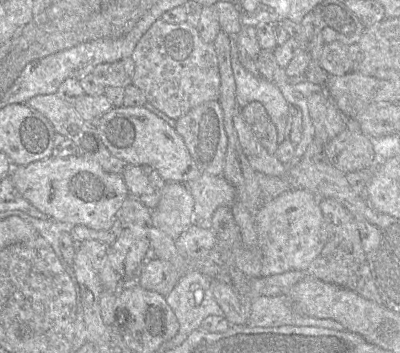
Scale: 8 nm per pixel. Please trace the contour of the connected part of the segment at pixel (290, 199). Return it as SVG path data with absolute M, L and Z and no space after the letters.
M290 188L265 203L256 213L252 213L257 233L256 246L262 255L262 277L281 274L290 270L306 270L319 256L334 234L332 223L326 220L321 211L321 199L322 197L317 193L302 188Z

